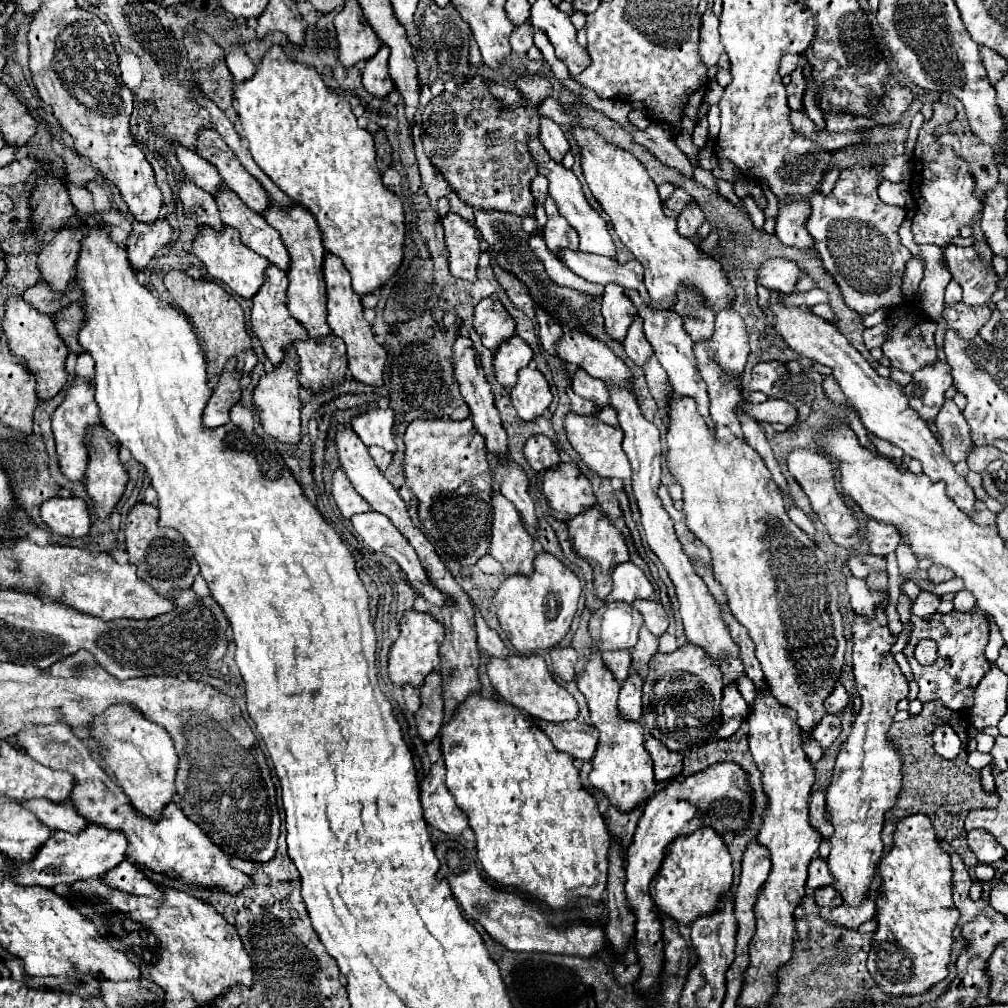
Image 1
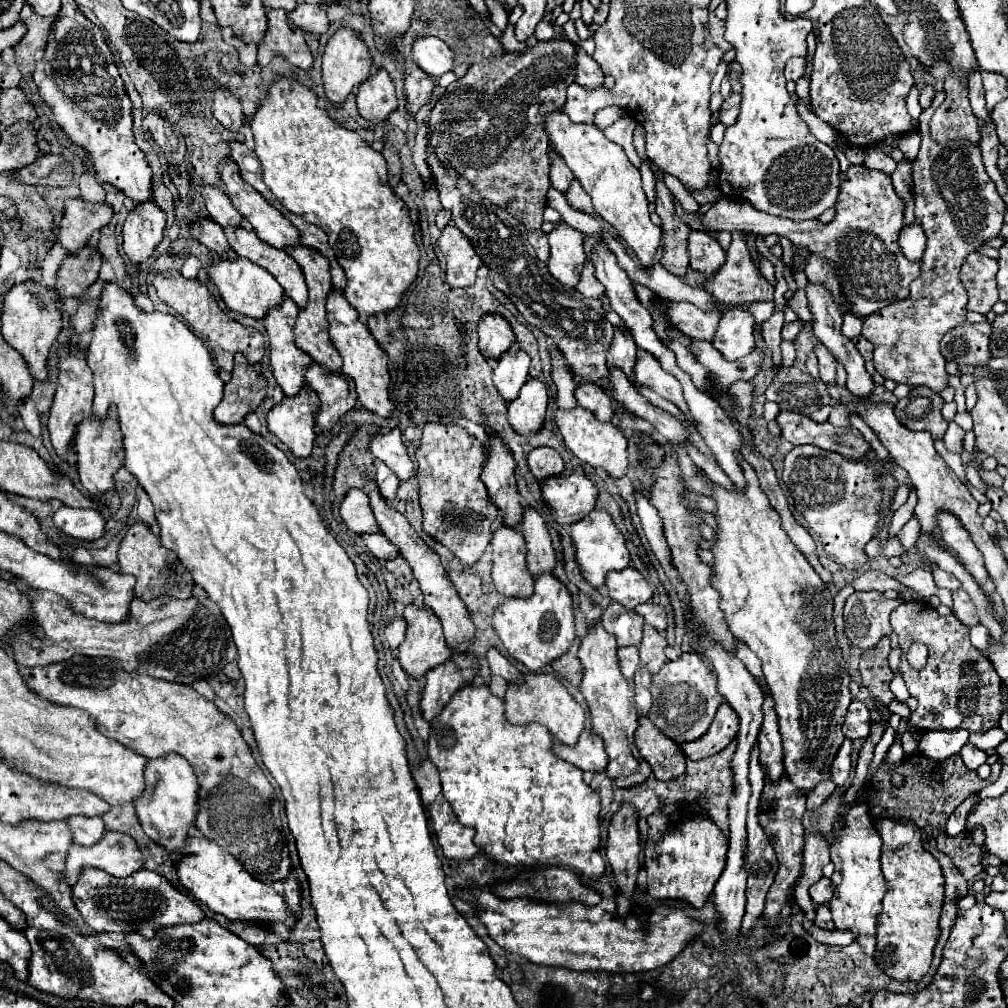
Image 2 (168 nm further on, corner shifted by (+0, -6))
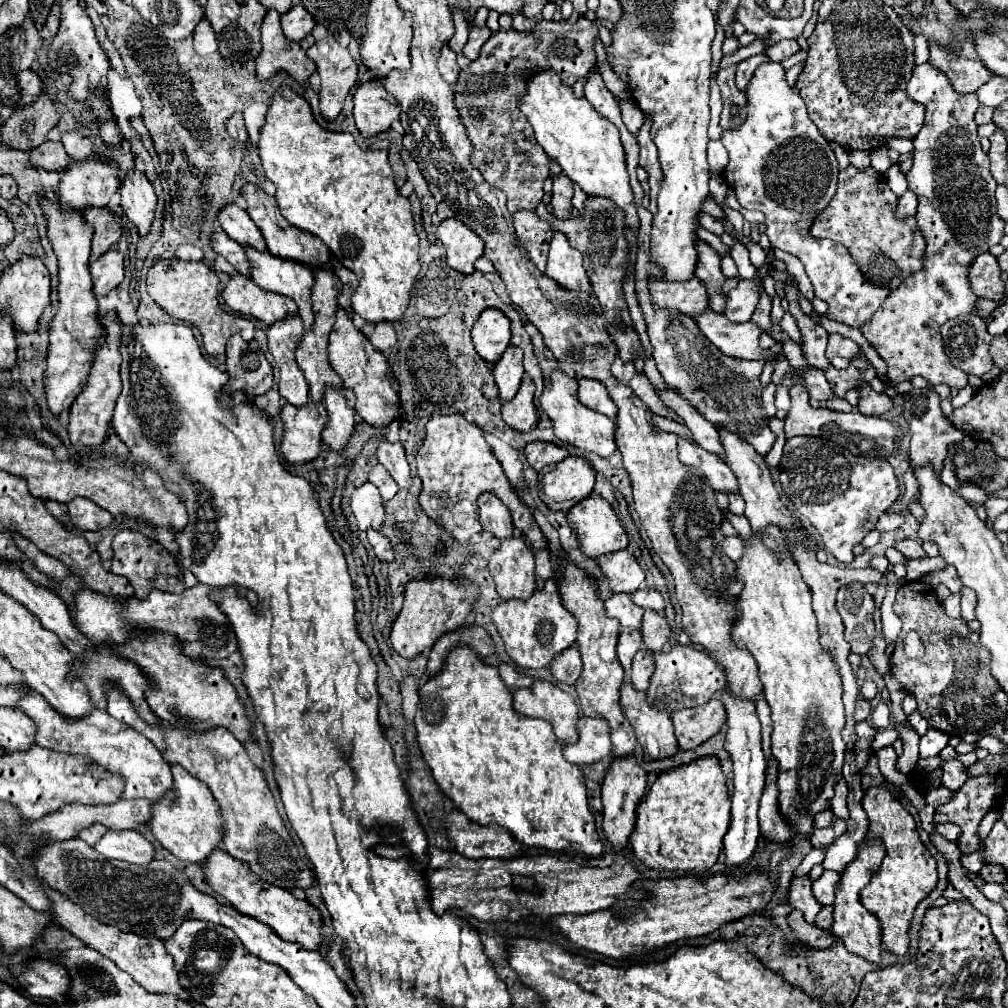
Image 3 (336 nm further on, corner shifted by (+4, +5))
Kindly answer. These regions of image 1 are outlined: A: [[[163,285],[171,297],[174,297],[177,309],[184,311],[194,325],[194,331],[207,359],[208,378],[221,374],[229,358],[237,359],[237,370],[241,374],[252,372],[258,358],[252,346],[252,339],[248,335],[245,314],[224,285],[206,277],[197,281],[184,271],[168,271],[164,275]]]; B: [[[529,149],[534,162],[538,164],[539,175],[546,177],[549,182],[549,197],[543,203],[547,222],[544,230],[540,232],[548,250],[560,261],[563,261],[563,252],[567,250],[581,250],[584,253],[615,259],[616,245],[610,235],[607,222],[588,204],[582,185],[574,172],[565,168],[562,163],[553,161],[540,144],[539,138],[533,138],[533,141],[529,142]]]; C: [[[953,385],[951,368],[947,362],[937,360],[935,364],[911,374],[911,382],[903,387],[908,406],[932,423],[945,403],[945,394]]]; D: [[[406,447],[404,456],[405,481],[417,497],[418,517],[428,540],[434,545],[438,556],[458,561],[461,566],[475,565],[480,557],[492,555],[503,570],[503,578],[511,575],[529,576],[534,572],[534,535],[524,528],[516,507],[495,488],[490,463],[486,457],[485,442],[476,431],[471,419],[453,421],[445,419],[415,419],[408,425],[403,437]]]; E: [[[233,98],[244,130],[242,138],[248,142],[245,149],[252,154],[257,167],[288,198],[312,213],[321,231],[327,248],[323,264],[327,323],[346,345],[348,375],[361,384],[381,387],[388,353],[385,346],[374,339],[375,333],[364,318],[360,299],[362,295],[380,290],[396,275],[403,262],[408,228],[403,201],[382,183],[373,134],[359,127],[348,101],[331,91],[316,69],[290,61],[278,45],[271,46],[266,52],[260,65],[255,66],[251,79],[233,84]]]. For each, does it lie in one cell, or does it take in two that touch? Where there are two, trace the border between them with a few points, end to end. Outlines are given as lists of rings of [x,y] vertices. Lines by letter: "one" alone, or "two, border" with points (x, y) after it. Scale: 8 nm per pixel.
A: one
B: two, border (549, 197), (557, 205), (561, 215), (577, 233), (579, 249)
C: one
D: two, border (494, 487), (491, 494), (493, 516), (488, 546), (489, 553)
E: two, border (327, 252), (332, 252), (341, 261), (349, 275), (351, 288), (360, 297)

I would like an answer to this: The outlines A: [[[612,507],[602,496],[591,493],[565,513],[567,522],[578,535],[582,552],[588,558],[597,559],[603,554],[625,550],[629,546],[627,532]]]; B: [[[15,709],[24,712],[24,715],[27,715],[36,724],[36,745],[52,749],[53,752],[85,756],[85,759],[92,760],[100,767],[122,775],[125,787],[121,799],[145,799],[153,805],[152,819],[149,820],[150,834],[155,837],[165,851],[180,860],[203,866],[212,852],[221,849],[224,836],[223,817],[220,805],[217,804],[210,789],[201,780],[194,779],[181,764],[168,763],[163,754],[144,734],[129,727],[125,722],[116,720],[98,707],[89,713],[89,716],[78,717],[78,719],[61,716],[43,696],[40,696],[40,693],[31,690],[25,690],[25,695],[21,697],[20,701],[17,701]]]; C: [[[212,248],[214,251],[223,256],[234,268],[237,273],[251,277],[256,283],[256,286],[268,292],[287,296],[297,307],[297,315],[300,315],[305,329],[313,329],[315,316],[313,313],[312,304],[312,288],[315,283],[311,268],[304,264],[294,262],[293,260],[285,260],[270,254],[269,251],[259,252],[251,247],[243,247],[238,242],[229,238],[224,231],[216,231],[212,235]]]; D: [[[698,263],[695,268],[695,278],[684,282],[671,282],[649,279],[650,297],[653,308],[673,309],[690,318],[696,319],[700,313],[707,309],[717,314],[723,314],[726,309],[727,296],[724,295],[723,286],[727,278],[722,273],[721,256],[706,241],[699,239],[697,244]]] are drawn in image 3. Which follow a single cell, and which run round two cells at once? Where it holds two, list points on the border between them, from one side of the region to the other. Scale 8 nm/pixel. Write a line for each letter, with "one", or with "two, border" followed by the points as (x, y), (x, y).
A: one
B: two, border (172, 764), (170, 770), (172, 772), (173, 785), (153, 805)
C: two, border (243, 247), (248, 259), (251, 276)
D: two, border (695, 278), (705, 287), (707, 308)

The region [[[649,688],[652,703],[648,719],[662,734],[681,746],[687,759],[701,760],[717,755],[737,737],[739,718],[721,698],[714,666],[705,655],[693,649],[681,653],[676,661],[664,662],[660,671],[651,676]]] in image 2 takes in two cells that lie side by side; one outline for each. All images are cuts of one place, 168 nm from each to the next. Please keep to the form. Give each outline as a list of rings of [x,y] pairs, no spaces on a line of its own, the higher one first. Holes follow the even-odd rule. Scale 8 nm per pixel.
[[[694,649],[681,653],[676,661],[664,662],[660,671],[651,676],[649,688],[652,703],[647,714],[648,719],[678,746],[697,741],[705,735],[718,707],[724,702],[718,692],[717,675],[712,662]]]
[[[724,701],[717,709],[717,713],[706,731],[697,741],[684,743],[681,750],[687,759],[701,760],[720,753],[737,737],[739,731],[739,718],[736,711],[733,711]]]

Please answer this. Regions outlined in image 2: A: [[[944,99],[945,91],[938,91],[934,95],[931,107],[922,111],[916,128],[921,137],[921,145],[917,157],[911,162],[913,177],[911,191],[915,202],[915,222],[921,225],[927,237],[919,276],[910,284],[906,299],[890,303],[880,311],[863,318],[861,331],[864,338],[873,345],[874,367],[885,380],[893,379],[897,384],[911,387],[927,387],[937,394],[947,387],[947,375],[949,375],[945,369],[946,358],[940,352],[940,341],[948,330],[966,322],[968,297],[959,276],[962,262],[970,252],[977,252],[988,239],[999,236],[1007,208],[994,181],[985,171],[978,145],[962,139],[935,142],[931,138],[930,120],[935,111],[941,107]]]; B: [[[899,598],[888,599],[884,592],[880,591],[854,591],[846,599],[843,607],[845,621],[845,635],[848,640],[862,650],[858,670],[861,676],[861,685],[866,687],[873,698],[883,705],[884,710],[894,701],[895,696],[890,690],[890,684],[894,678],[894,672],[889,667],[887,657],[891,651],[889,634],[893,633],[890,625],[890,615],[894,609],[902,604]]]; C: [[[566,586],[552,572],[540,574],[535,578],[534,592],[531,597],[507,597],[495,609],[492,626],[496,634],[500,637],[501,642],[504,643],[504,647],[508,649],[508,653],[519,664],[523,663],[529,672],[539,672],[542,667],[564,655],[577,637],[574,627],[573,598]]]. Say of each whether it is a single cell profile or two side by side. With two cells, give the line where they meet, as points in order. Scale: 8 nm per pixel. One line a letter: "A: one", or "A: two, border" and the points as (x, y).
A: one
B: two, border (887, 636), (883, 635), (872, 648), (862, 650)
C: one

